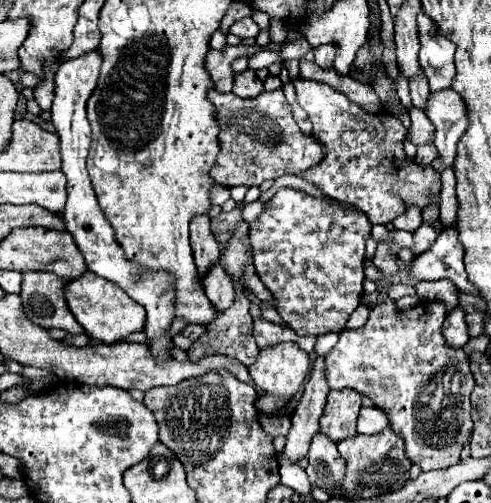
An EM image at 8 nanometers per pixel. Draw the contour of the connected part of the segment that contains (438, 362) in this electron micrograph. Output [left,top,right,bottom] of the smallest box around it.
[325,299,475,471]

